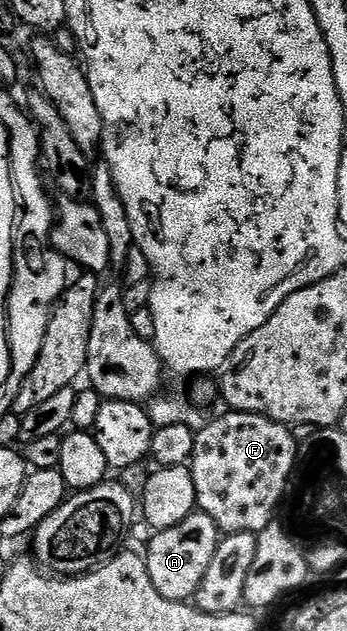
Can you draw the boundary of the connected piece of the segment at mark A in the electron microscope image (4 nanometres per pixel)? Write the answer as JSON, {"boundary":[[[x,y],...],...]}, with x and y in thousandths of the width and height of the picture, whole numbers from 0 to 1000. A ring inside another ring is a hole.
{"boundary":[[[562,811],[504,837],[455,840],[438,849],[444,853],[429,859],[429,873],[415,873],[412,883],[424,906],[435,913],[435,926],[458,932],[458,945],[496,954],[530,956],[565,949],[568,935],[597,913],[608,891],[620,887],[643,851],[643,843],[625,835],[620,824],[608,824],[608,818]]]}

